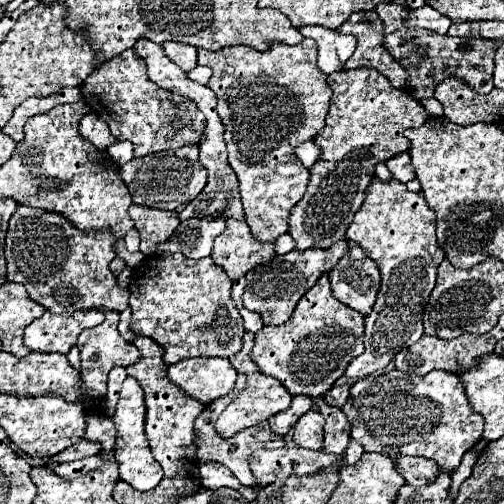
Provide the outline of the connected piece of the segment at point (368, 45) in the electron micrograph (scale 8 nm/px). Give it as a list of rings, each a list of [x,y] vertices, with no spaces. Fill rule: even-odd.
[[[359,11],[349,17],[337,31],[357,37],[357,49],[345,63],[345,69],[373,67],[385,75],[393,87],[403,87],[407,71],[389,51],[383,49],[383,23],[375,11]]]

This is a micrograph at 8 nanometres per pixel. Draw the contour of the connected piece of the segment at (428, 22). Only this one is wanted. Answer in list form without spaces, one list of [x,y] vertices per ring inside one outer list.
[[[419,7],[415,11],[409,11],[409,15],[405,17],[405,25],[407,27],[419,27],[419,29],[429,29],[439,34],[447,34],[452,21],[443,15],[439,15],[435,9],[431,7]]]

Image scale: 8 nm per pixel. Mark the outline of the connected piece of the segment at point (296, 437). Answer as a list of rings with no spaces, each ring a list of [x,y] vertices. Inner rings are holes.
[[[311,409],[293,427],[293,441],[305,449],[321,449],[323,447],[323,423],[325,423],[323,415],[317,409]]]

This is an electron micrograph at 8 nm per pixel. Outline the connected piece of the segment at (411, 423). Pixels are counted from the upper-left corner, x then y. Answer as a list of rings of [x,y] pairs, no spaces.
[[[397,369],[359,379],[343,405],[351,423],[351,439],[359,441],[365,451],[381,455],[419,455],[433,459],[441,469],[457,469],[465,451],[483,435],[485,421],[477,415],[465,397],[457,375],[449,371],[429,371],[427,375],[401,373]]]

